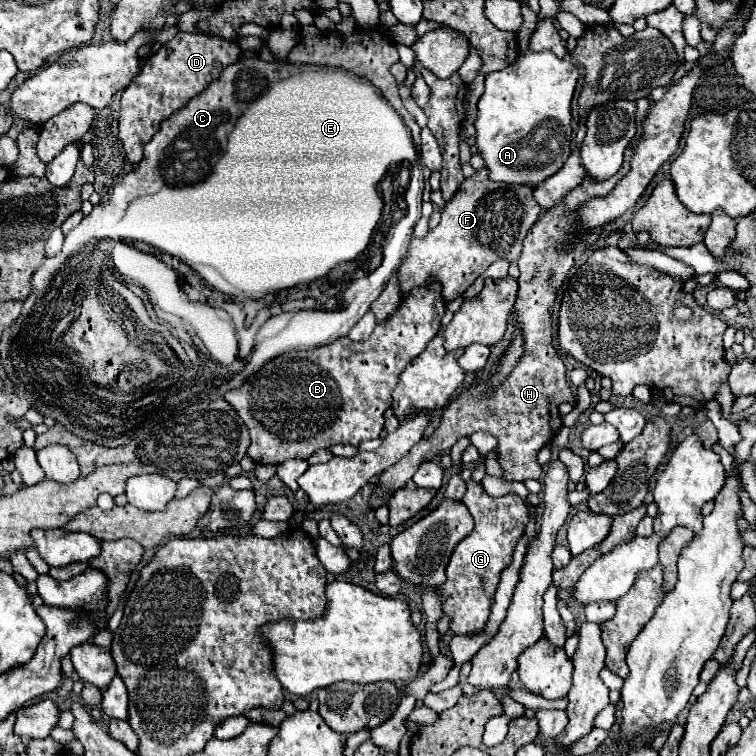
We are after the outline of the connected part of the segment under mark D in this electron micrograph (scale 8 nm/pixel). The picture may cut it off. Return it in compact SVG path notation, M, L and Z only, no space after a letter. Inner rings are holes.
M177 32L169 42L165 42L157 52L153 52L141 72L135 76L135 80L123 90L121 96L121 110L119 110L119 138L123 142L125 154L129 158L131 164L141 162L143 158L143 146L149 138L153 138L153 134L159 130L159 124L169 118L177 108L181 108L187 100L191 100L193 96L197 96L199 92L205 90L205 86L213 80L219 78L219 74L229 66L235 64L241 56L241 48L237 42L233 40L225 40L219 36L205 36L205 34L189 34L189 32Z

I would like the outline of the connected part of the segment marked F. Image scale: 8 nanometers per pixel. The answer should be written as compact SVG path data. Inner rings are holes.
M487 170L475 172L467 178L455 196L441 212L437 228L429 230L425 238L413 238L409 244L409 258L401 264L397 278L401 294L425 286L429 278L441 284L443 302L451 302L465 288L469 288L495 260L515 262L521 256L521 246L535 224L541 206L533 198L533 188L489 182Z

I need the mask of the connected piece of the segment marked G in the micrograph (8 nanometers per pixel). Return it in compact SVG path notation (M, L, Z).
M473 480L467 482L463 504L473 514L475 528L467 538L463 538L455 546L451 560L447 564L447 580L439 586L433 586L433 592L441 600L443 616L451 620L449 628L453 634L469 634L483 630L489 618L499 574L503 568L511 564L515 544L529 522L527 504L519 496L507 494L501 498L493 498L483 490L481 484L475 484Z

